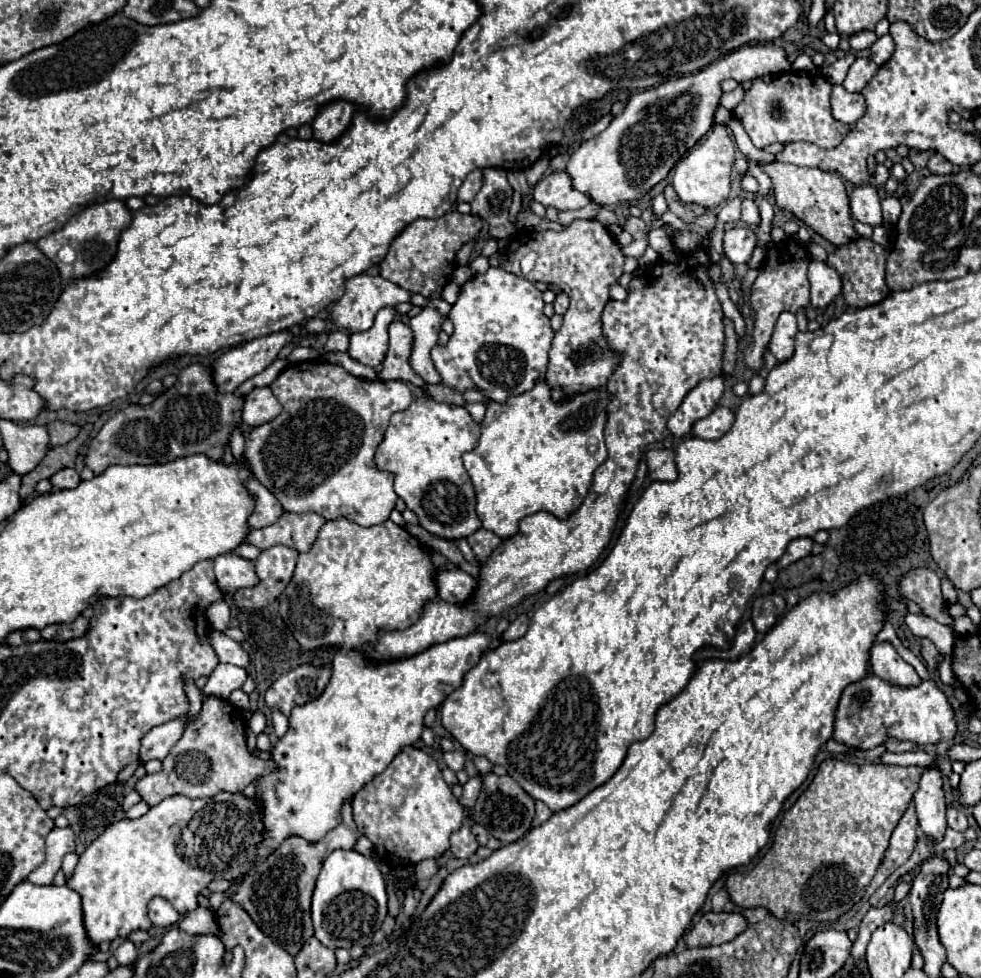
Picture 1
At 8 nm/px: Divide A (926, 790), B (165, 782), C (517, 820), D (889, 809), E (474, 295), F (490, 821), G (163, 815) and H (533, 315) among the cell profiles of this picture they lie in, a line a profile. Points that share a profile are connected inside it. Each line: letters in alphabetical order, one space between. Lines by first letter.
A
B
C F
D
E H
G

